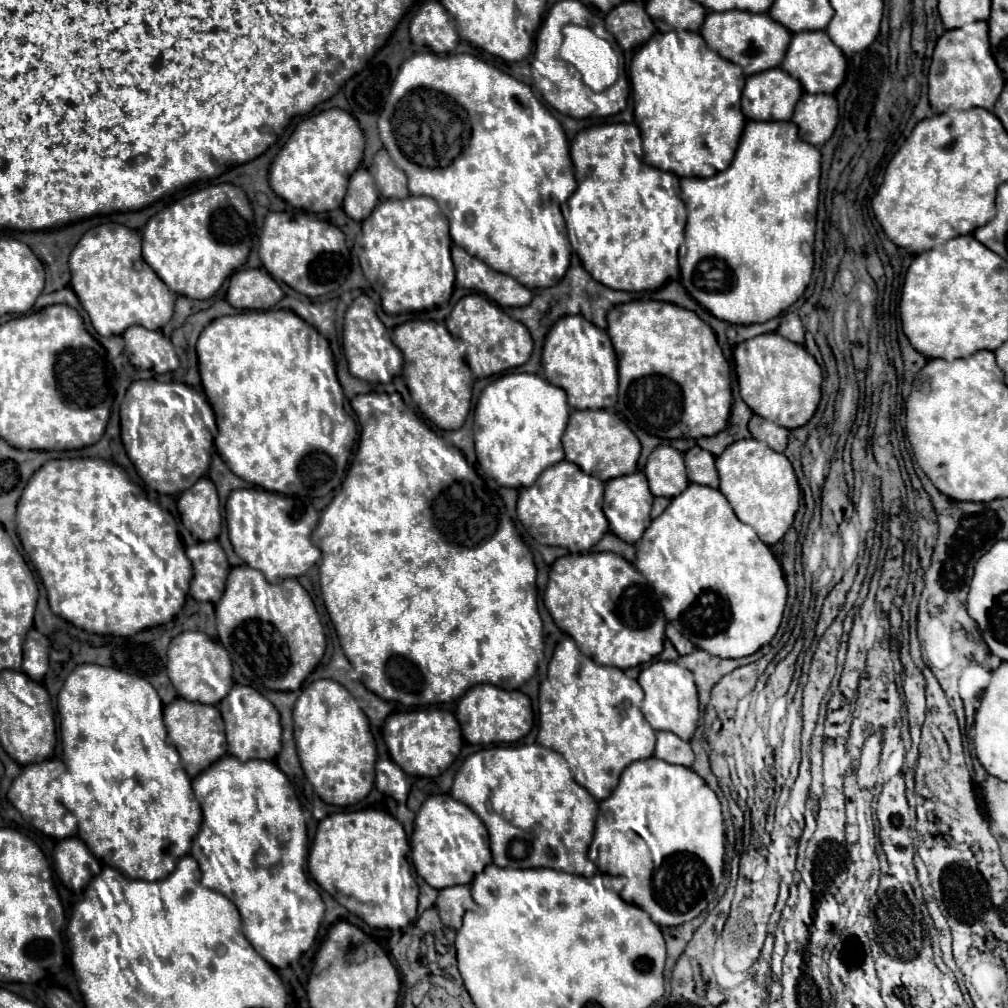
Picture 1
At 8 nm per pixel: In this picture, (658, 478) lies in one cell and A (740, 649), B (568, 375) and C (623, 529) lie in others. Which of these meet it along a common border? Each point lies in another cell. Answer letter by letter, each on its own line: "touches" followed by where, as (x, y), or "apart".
A: touches (681, 492)
B: apart
C: touches (648, 486)

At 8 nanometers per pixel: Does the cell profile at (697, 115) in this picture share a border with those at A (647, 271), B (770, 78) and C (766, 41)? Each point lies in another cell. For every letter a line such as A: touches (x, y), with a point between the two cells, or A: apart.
A: touches (643, 154)
B: touches (742, 111)
C: touches (719, 53)

